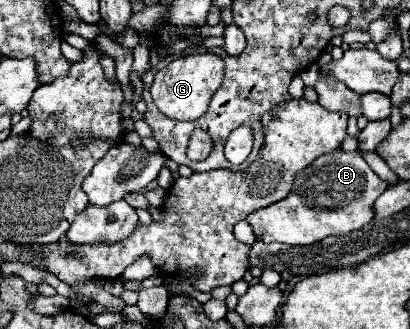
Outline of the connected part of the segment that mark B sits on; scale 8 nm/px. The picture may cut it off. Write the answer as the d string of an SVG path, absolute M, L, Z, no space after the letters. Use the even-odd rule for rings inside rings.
M337 149L335 153L323 155L313 165L303 169L297 175L291 195L287 199L283 199L275 205L269 205L267 209L259 209L257 213L249 213L247 223L253 227L253 235L263 243L279 241L279 243L287 243L287 245L311 245L329 235L347 235L351 231L361 229L363 225L367 225L373 219L373 201L383 193L383 183L385 181L365 163L361 153L357 153L357 151L343 153L341 149ZM319 201L343 201L343 205L321 207Z

